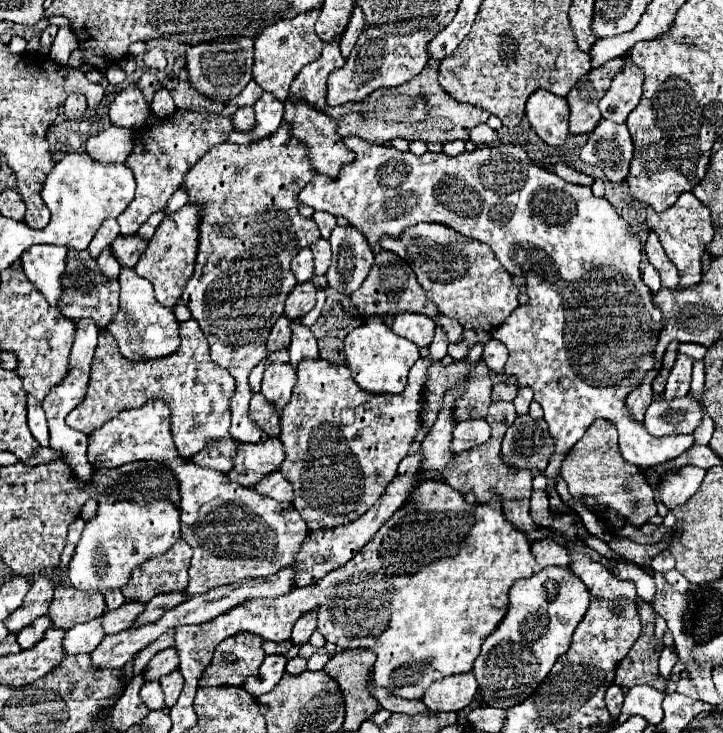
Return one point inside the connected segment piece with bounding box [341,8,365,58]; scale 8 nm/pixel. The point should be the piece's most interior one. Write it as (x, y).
(350, 36)

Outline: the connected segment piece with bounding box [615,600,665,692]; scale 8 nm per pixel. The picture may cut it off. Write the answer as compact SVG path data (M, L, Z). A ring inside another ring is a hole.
M639 600L637 606L639 618L641 618L641 634L627 652L627 656L621 660L615 672L615 684L621 688L633 688L637 684L647 684L657 690L665 690L665 678L659 674L657 660L661 654L661 644L653 636L655 618L657 614L653 608Z

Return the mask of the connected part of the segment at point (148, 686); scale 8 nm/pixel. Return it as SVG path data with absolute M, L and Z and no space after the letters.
M145 682L141 686L141 700L149 710L163 710L165 708L165 698L159 682Z

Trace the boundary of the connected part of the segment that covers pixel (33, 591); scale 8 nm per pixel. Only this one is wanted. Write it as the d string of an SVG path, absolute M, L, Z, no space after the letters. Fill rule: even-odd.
M39 576L31 584L31 588L29 588L29 592L27 592L21 608L17 608L11 616L7 616L3 620L5 626L7 626L7 630L13 632L13 634L17 634L25 626L29 626L35 618L47 614L47 608L49 608L51 600L53 600L53 590L55 590L55 586L53 586L51 578Z

